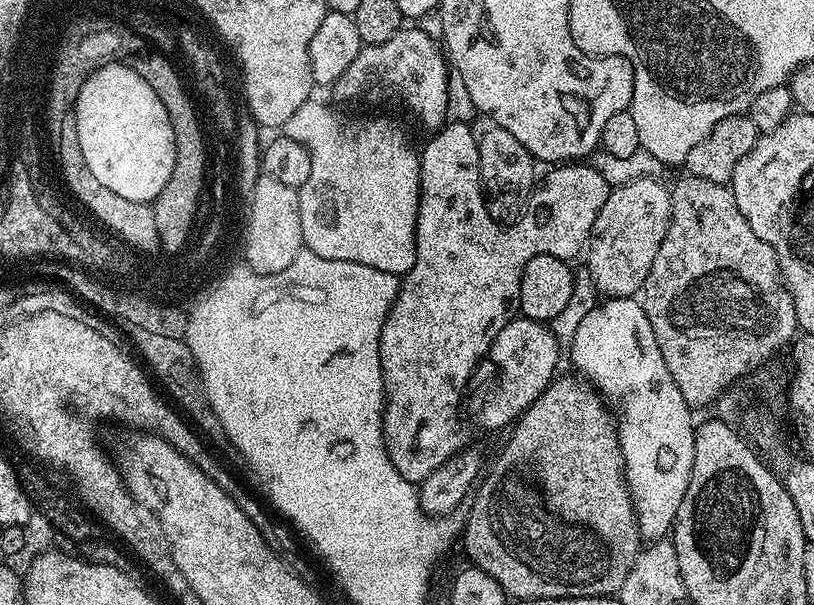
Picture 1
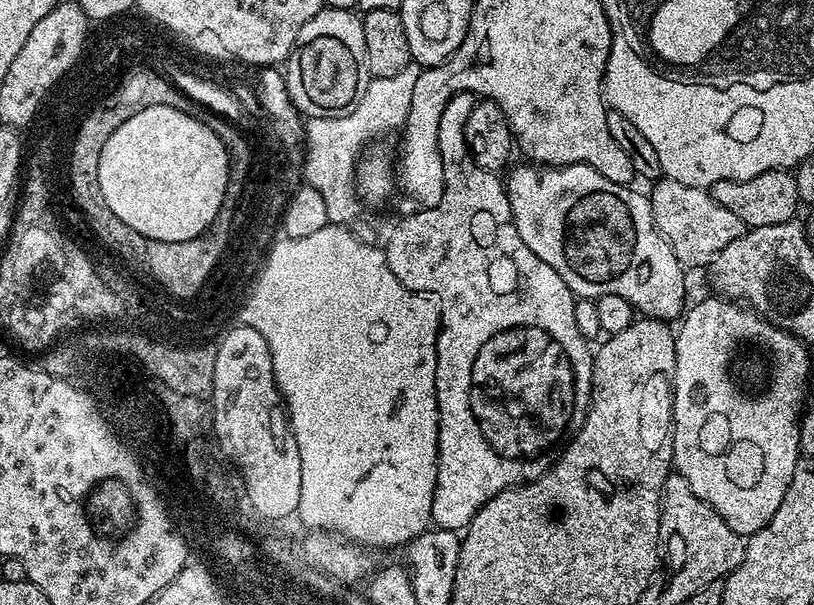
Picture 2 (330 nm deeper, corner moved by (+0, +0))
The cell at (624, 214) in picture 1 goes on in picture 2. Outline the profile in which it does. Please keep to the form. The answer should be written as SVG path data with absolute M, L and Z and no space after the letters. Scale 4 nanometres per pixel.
M667 178L657 179L651 188L654 226L660 231L670 250L674 250L678 262L689 269L700 267L703 269L711 265L719 252L726 250L726 246L730 246L734 238L743 236L746 231L742 218L730 214L726 206L718 206L718 202L714 202L711 191L686 186L682 182Z

